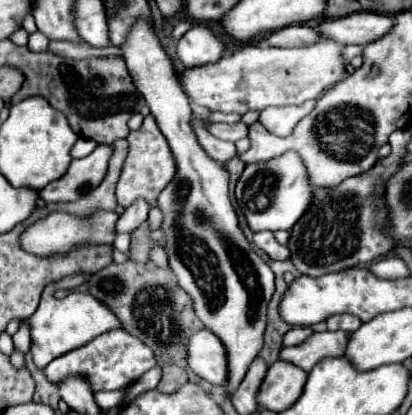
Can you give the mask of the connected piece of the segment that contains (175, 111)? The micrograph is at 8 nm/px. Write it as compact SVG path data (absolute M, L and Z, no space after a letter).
M136 18L120 50L124 50L122 58L132 74L136 90L144 96L176 158L178 172L158 196L158 208L164 214L162 232L170 268L178 284L190 294L194 314L220 338L220 342L224 342L228 354L226 392L232 394L262 350L268 318L266 310L274 294L274 272L254 252L238 226L238 214L228 192L228 172L218 162L212 162L196 142L196 134L190 126L192 108L188 96L182 92L174 66L152 24L146 18Z

